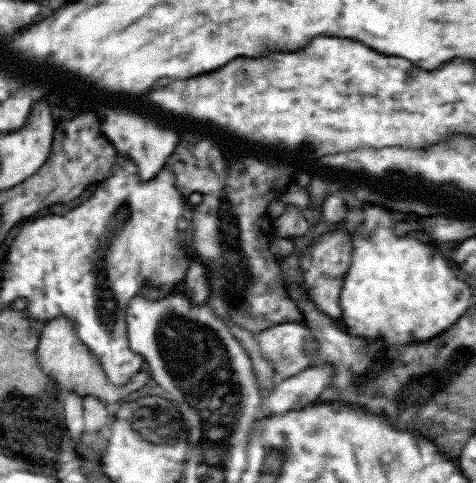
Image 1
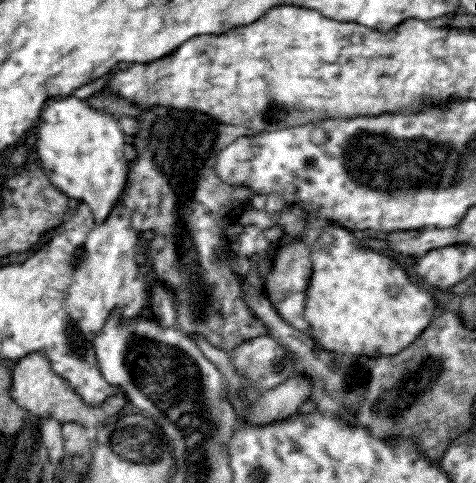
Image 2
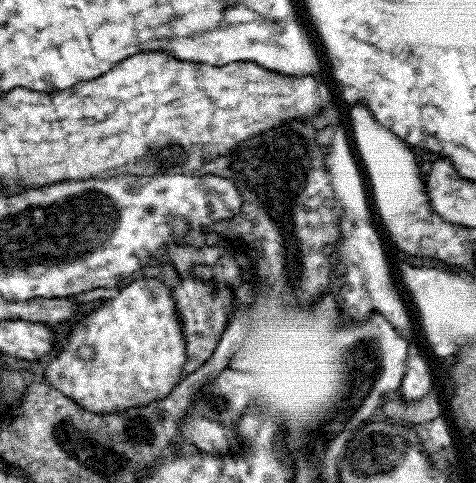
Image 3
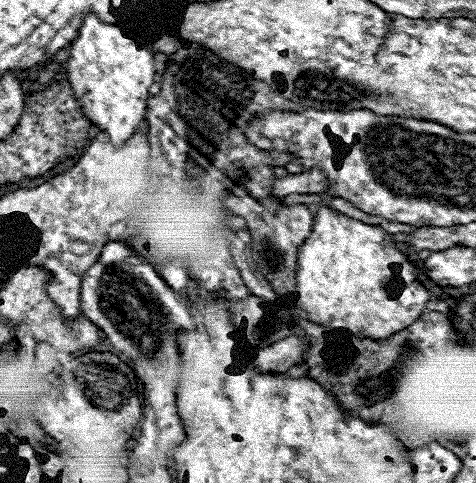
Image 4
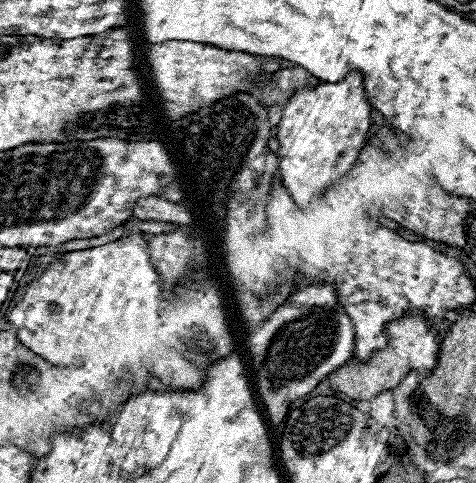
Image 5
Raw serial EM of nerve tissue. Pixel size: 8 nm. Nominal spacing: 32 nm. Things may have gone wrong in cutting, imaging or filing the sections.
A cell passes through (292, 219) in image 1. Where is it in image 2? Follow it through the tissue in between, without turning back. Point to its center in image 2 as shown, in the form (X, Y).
(250, 242)

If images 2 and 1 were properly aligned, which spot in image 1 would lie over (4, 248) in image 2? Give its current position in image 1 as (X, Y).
(48, 199)

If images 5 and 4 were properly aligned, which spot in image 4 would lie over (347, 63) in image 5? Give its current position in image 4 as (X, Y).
(101, 3)

